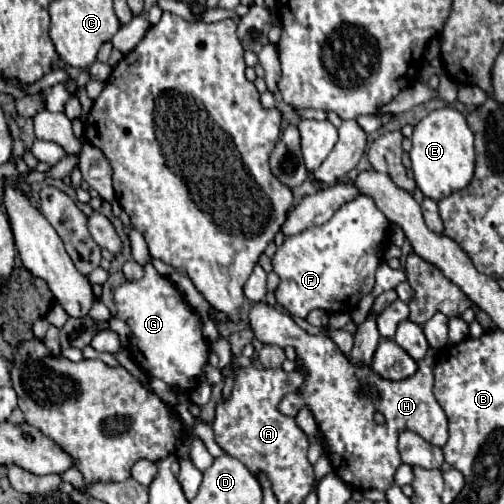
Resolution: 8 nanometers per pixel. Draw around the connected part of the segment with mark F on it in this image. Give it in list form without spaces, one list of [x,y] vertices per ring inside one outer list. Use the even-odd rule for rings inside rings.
[[[358,196],[344,204],[326,224],[288,236],[272,256],[274,272],[280,276],[278,304],[292,316],[306,318],[310,310],[354,312],[360,298],[374,288],[374,274],[386,250],[390,222],[370,196]]]

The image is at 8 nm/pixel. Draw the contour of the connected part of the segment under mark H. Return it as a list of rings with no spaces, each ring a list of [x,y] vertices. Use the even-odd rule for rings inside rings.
[[[254,302],[250,306],[248,322],[254,336],[262,344],[276,344],[280,348],[294,346],[300,362],[308,366],[308,378],[304,380],[304,386],[298,392],[284,396],[280,402],[280,412],[296,416],[300,406],[310,406],[324,436],[332,468],[352,490],[376,488],[382,492],[394,484],[394,472],[402,464],[396,450],[398,432],[402,430],[412,430],[434,446],[446,444],[448,420],[432,394],[436,350],[428,350],[426,358],[418,362],[418,372],[414,376],[392,382],[376,376],[368,366],[352,366],[328,336],[312,336],[304,332],[290,314],[284,314],[266,302]],[[376,410],[384,414],[384,426],[374,422]]]

